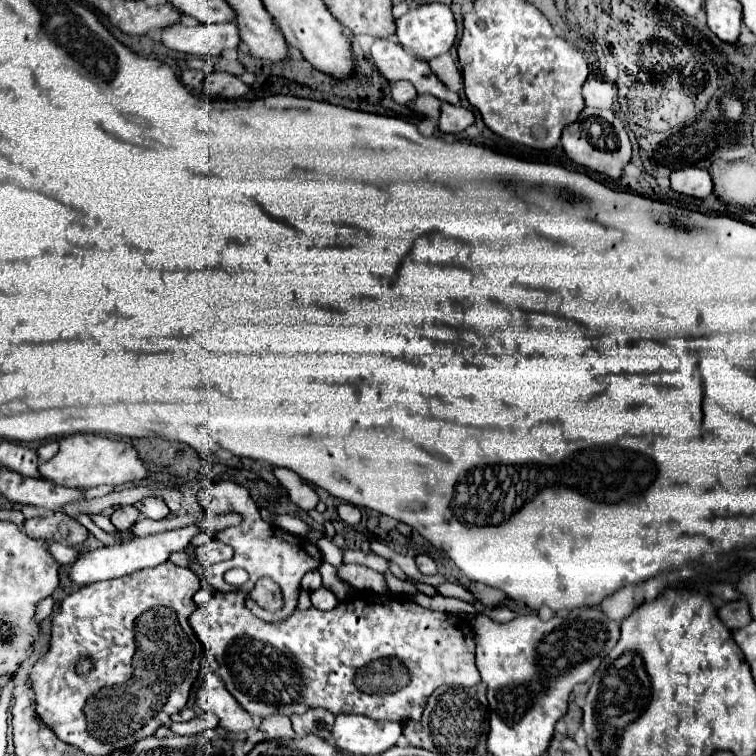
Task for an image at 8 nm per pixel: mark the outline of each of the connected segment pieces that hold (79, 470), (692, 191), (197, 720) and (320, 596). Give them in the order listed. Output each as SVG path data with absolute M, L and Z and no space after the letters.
M73 434L59 440L59 452L51 460L39 464L39 474L59 486L69 488L95 488L101 484L127 484L147 478L147 470L139 460L135 448L123 440L111 440L95 434Z
M683 168L671 174L671 188L679 194L693 196L693 198L707 198L713 192L711 176L707 170L701 168Z
M199 712L195 718L191 718L189 722L171 722L169 724L169 730L173 734L197 734L197 732L203 732L203 730L211 730L211 728L217 728L219 724L219 718L215 718L215 714L205 714L205 712Z
M319 588L319 590L313 590L311 592L311 604L315 606L315 608L319 608L319 610L331 610L331 608L335 608L337 606L337 598L335 598L335 594L331 592L331 590L327 590L327 588Z

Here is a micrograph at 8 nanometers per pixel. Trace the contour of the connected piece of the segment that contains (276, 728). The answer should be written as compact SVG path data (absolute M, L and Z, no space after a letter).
M273 714L261 720L259 730L249 738L249 746L245 746L243 754L247 754L257 742L261 740L285 740L285 738L293 738L295 732L291 728L291 720L285 714Z

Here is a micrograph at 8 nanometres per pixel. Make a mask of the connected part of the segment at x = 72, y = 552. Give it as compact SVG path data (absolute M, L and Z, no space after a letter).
M49 542L47 550L53 554L53 558L59 564L67 564L67 562L71 562L79 554L75 548L69 548L69 546L63 546L63 544L57 544L57 542Z

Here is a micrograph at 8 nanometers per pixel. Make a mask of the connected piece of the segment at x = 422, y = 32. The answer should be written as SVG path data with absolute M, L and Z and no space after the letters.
M423 4L395 20L399 44L411 48L423 60L451 50L457 38L453 12L445 4Z

